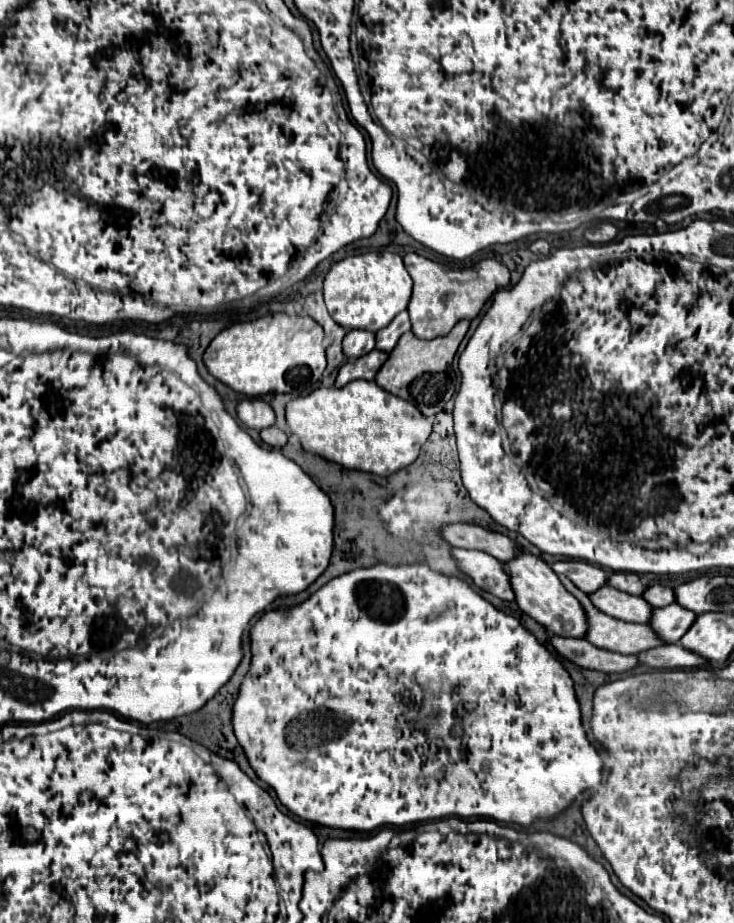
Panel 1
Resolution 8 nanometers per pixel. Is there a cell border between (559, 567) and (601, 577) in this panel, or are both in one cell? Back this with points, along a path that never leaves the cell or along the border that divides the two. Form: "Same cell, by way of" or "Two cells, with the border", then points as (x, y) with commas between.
Same cell, by way of (589, 571)

